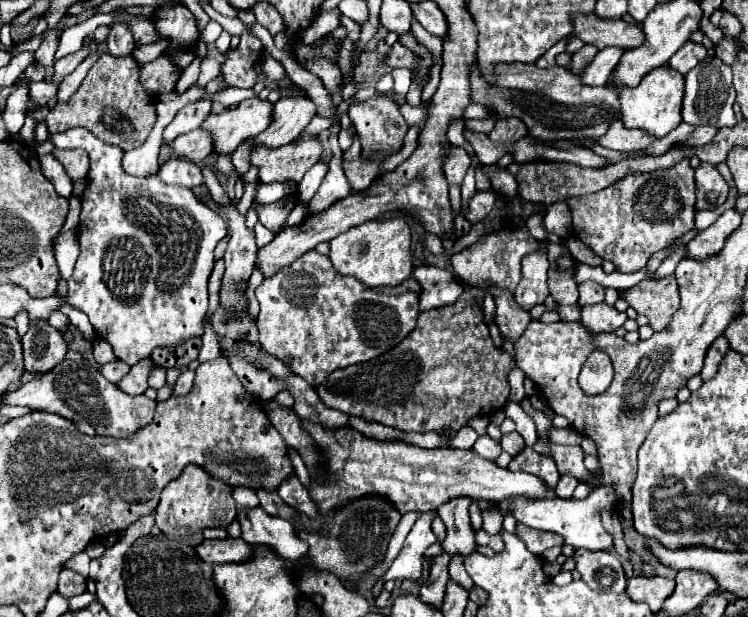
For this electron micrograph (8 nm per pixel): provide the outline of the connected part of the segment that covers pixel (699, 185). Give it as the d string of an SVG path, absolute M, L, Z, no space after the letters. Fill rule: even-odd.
M710 163L696 167L696 209L718 209L728 197L728 185Z

